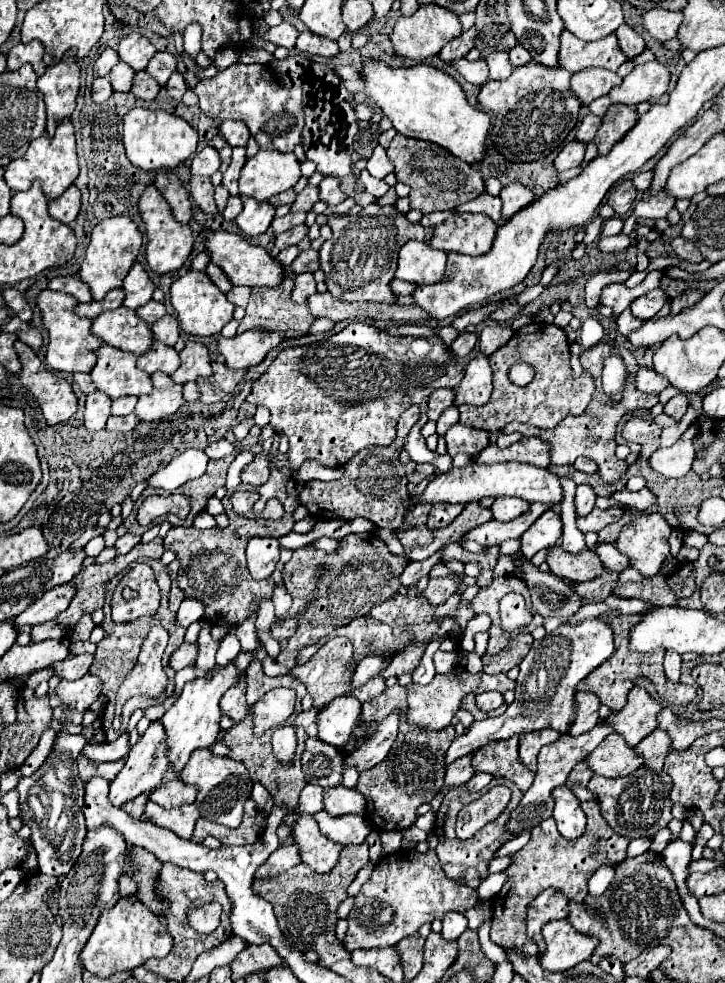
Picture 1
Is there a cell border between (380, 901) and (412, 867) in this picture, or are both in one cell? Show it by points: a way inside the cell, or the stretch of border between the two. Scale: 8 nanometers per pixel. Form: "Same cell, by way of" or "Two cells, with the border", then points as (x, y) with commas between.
Same cell, by way of (386, 898)

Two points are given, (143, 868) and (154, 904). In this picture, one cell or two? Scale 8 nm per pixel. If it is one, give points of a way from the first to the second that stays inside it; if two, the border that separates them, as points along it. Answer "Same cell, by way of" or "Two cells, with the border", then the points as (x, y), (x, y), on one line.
Same cell, by way of (145, 887)

